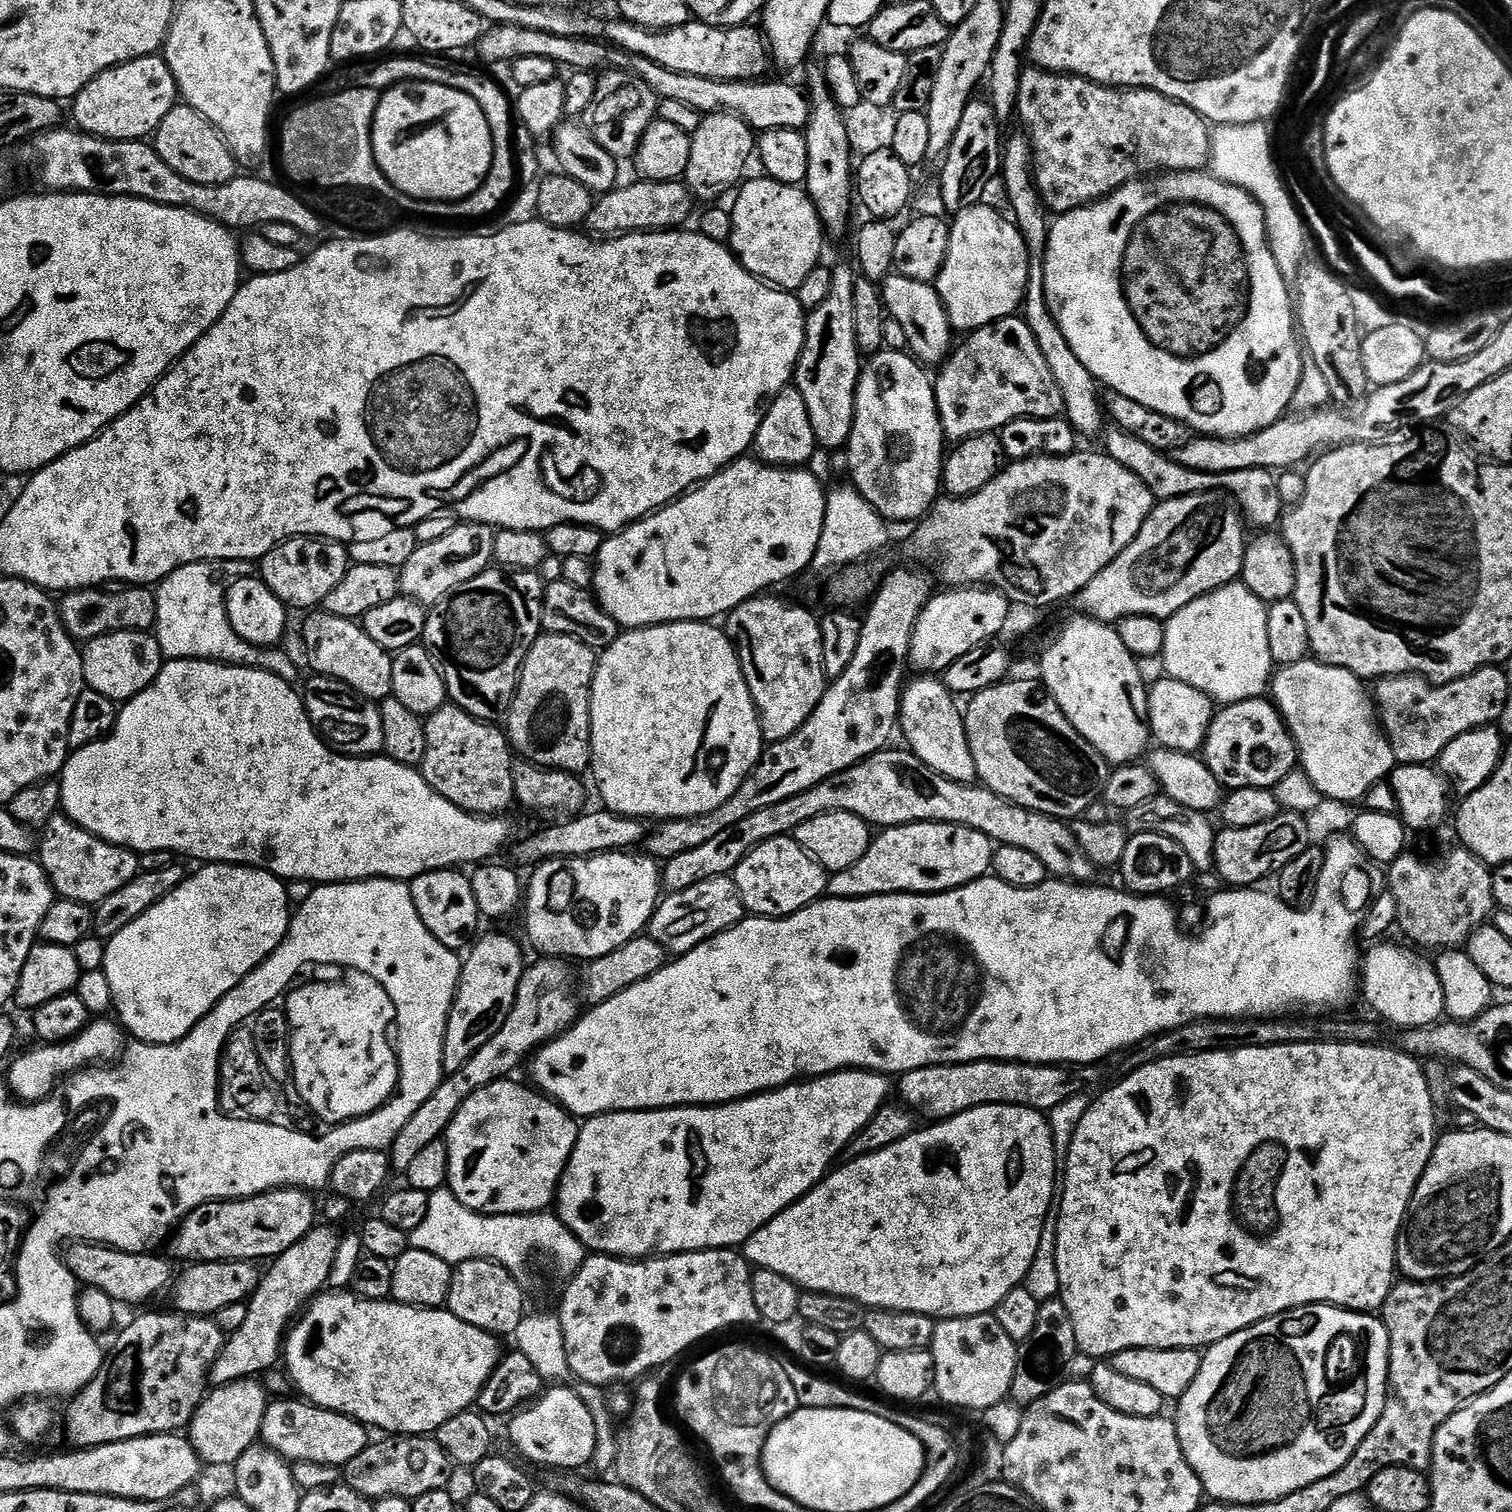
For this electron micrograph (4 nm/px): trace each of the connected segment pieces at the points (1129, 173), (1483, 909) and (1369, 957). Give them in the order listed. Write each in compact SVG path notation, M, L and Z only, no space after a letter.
M1028 66L1020 73L1020 85L1016 94L1015 115L1020 116L1024 123L1023 131L1030 145L1030 163L1032 166L1032 178L1036 186L1036 193L1040 196L1040 202L1045 209L1052 214L1071 212L1073 208L1082 208L1085 204L1091 204L1103 200L1111 192L1117 192L1123 184L1141 179L1142 174L1167 174L1170 172L1199 172L1209 167L1212 158L1212 132L1209 121L1190 110L1190 106L1180 104L1176 100L1166 98L1149 88L1113 88L1106 84L1096 84L1081 76L1070 76L1058 72L1046 72L1042 68Z
M1455 847L1450 849L1441 860L1430 862L1405 854L1399 856L1387 869L1387 891L1394 898L1399 931L1404 931L1414 943L1425 944L1426 947L1438 948L1437 950L1455 949L1463 945L1468 937L1493 915L1497 907L1496 899L1492 896L1492 872L1489 865L1477 860L1467 848Z
M1380 942L1371 945L1360 962L1360 983L1365 1000L1397 1029L1428 1028L1439 1023L1444 1013L1444 996L1435 965Z

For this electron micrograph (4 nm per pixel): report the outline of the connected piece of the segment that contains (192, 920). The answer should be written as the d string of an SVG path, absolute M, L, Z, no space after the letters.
M257 871L255 876L260 884L268 882L268 888L260 888L257 892L244 892L241 896L236 896L234 889L224 889L222 881L216 880L212 884L212 876L208 872L196 877L192 877L192 874L185 875L181 884L174 890L170 890L170 894L166 894L154 906L150 906L150 910L146 910L146 914L134 918L134 922L130 922L130 926L126 926L126 930L118 930L118 934L114 934L112 939L107 941L106 958L102 970L106 974L106 982L110 982L112 1008L114 1012L117 1012L115 1015L118 1017L123 1031L133 1041L142 1044L177 1044L182 1038L186 1038L186 1034L190 1034L190 1030L194 1030L194 1026L198 1026L198 1022L202 1018L206 1018L206 1014L210 1014L210 1010L214 1010L216 1003L226 994L230 994L230 990L234 990L234 986L238 986L238 982L242 982L242 978L246 978L246 974L253 972L287 936L290 901L285 881L281 880L279 876L269 876L268 873L261 871Z

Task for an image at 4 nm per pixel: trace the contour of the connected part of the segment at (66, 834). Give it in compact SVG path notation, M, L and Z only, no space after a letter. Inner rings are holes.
M57 814L50 818L50 822L38 836L38 859L42 870L52 884L52 891L57 897L82 902L89 906L102 903L114 890L122 890L126 882L130 882L140 872L140 856L131 852L129 848L119 848L116 844L106 842L86 830L82 830L69 816Z

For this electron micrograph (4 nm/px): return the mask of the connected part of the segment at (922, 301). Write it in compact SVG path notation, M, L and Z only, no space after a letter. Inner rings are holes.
M888 274L883 277L879 290L891 323L896 325L902 340L908 343L907 351L921 365L943 365L946 357L953 351L952 336L954 337L954 334L950 329L948 316L944 312L944 306L940 303L940 296L937 295L935 287L922 280Z

